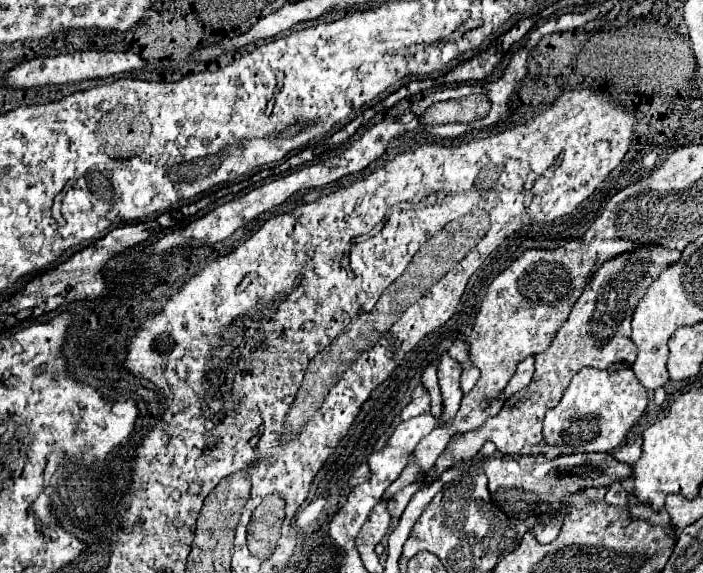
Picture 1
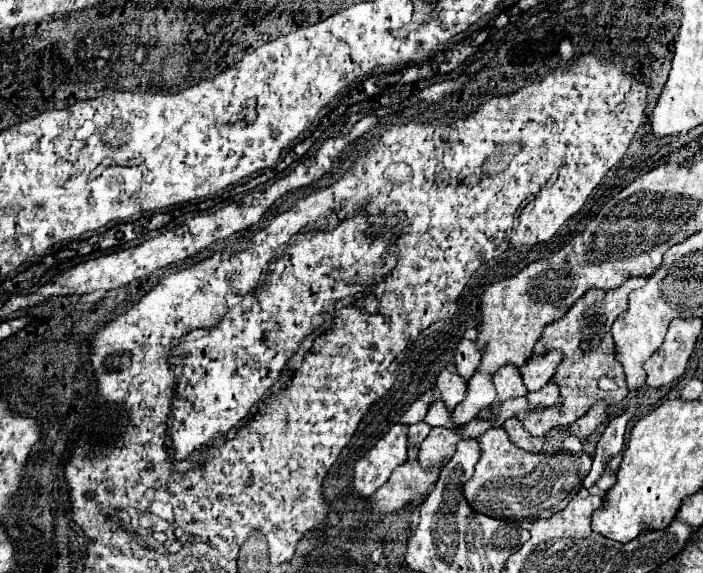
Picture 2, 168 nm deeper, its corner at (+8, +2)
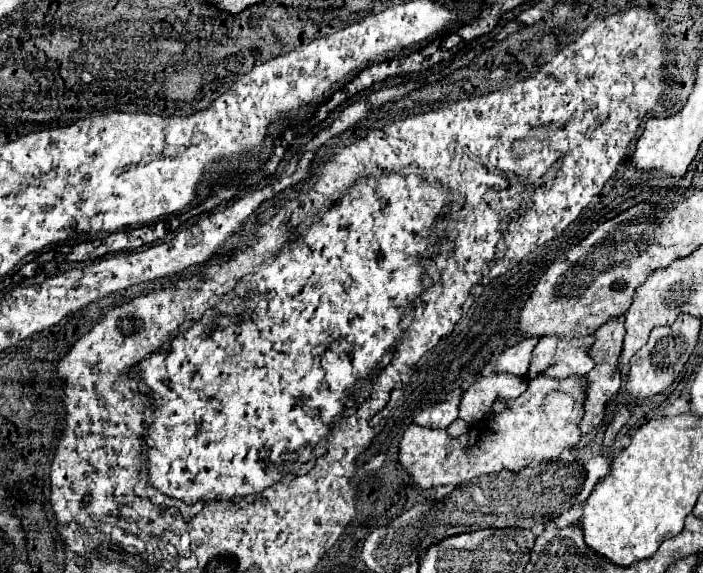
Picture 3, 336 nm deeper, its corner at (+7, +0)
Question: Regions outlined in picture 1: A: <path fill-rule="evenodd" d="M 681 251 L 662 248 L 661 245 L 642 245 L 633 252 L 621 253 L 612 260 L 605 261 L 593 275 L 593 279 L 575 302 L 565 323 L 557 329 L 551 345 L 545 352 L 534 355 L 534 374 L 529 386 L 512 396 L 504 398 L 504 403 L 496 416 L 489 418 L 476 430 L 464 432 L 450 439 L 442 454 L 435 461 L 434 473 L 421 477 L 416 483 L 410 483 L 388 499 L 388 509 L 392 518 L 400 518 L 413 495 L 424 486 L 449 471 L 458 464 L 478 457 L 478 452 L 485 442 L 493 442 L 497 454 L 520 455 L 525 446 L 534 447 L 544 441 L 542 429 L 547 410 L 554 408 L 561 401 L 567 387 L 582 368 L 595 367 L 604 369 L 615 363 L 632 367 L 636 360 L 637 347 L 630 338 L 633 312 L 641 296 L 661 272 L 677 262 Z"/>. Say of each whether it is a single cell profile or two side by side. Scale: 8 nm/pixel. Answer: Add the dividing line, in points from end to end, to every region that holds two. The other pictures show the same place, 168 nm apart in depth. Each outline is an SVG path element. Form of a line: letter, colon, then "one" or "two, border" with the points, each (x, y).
A: one

